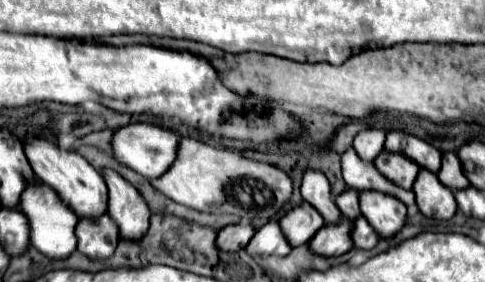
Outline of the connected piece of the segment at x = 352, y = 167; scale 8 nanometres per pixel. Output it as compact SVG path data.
M349 148L343 154L341 164L343 164L343 180L345 180L345 184L347 184L349 190L355 190L355 192L377 190L377 192L383 192L383 194L389 194L389 196L399 198L407 208L415 202L415 196L413 196L411 190L403 190L403 188L397 188L397 186L389 184L377 172L377 168L373 164L361 162L353 148Z

